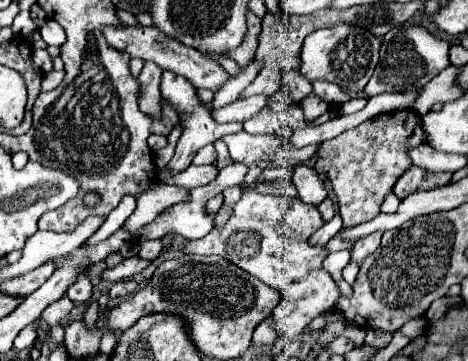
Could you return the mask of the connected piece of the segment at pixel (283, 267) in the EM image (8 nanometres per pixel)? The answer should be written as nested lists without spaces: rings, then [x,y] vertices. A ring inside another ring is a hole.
[[[244,193],[244,197],[234,205],[234,215],[222,229],[212,229],[206,237],[190,241],[184,249],[194,255],[220,255],[248,271],[268,287],[280,293],[280,303],[272,313],[274,331],[286,339],[294,341],[304,327],[330,307],[336,307],[340,299],[340,289],[330,273],[322,267],[328,255],[324,247],[310,247],[308,237],[322,227],[324,221],[314,205],[306,205],[292,197],[274,197],[260,193]],[[284,223],[292,229],[292,235],[280,237],[276,225]]]

